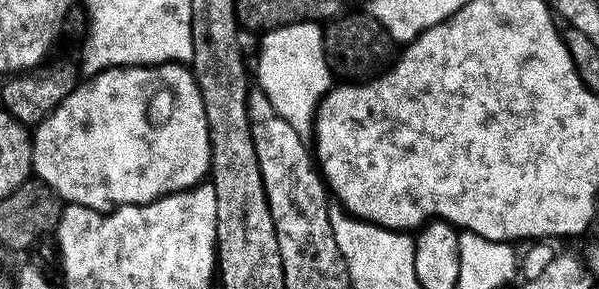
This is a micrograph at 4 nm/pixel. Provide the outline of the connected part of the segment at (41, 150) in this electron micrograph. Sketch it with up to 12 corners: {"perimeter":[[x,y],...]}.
{"perimeter":[[182,63],[111,67],[31,132],[32,170],[107,212],[205,182]]}

